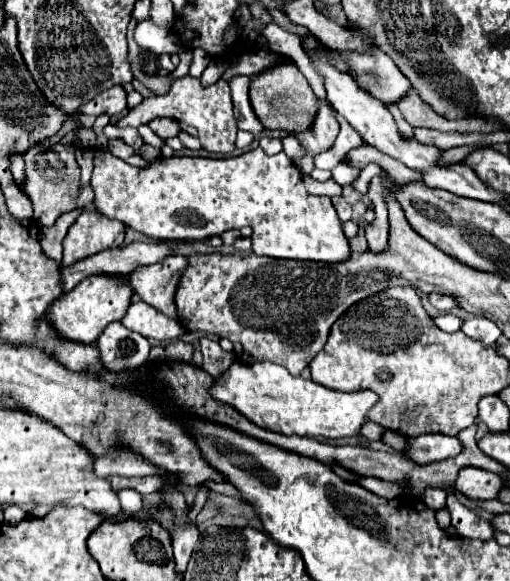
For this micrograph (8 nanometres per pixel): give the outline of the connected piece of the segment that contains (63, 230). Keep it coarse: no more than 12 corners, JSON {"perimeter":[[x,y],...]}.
{"perimeter":[[83,208],[59,216],[41,230],[41,246],[49,258],[61,262],[67,228]]}

